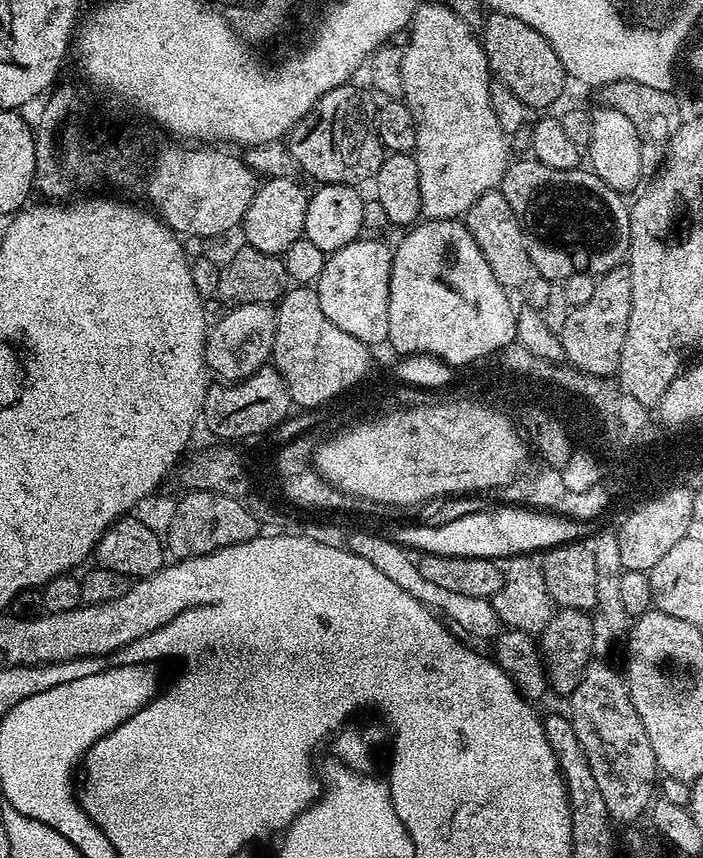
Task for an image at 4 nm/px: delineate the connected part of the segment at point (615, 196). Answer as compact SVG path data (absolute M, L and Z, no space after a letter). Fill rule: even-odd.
M527 158L509 163L504 177L501 178L498 190L510 202L510 210L519 218L529 233L541 236L548 244L531 245L532 267L549 282L563 282L576 272L603 274L614 272L620 264L629 259L632 239L630 238L630 218L632 213L625 197L615 192L602 178L598 178L591 170L554 170L550 166L542 166L535 158Z

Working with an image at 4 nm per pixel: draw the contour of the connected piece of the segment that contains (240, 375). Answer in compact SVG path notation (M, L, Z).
M246 303L229 309L209 331L204 357L209 371L226 379L227 383L244 382L270 359L274 335L277 333L276 308L271 304Z

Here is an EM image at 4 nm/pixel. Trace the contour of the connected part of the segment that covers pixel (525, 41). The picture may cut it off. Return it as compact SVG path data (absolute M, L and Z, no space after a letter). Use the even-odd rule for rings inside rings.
M492 12L483 21L482 43L488 59L489 73L501 80L529 110L548 108L564 92L566 73L558 54L554 54L554 46L534 30L534 26L526 26L520 18L507 16L501 12Z

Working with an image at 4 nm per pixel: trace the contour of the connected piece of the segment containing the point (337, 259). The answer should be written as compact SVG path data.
M361 238L331 253L325 259L320 279L314 285L322 314L326 314L338 330L346 330L350 338L358 338L358 342L369 346L383 345L388 338L393 249L376 240L379 239Z

